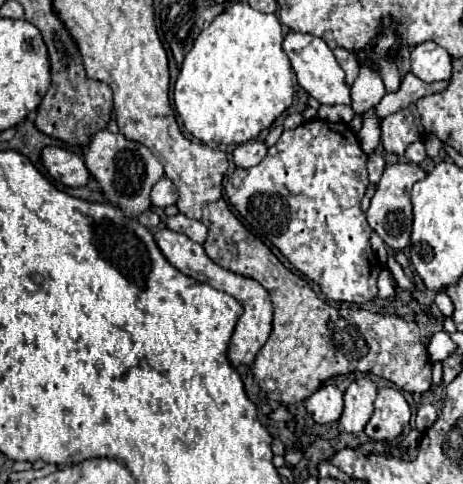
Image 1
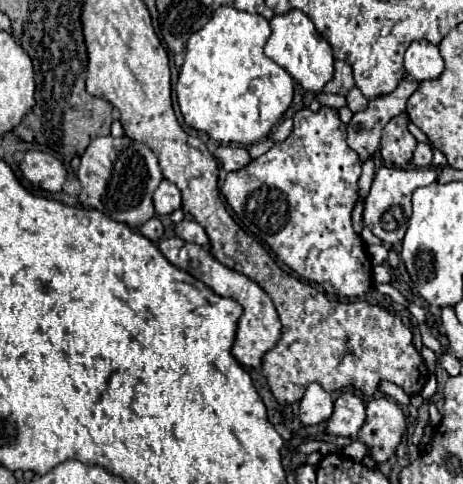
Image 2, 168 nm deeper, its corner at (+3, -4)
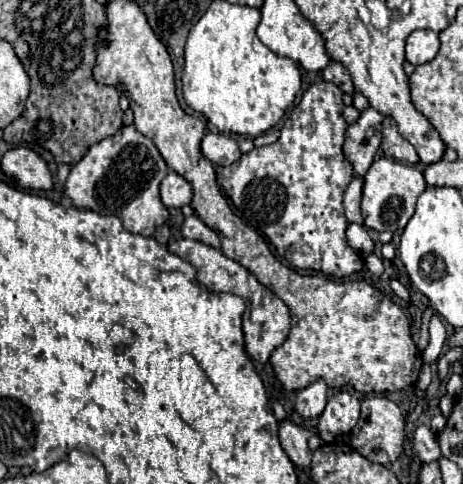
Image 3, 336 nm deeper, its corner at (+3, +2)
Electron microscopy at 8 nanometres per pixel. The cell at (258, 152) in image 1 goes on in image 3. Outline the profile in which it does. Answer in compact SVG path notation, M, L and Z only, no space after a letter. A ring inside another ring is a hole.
M208 132L202 140L202 154L220 166L230 166L232 162L236 162L242 152L238 148L238 142L226 134L212 134Z

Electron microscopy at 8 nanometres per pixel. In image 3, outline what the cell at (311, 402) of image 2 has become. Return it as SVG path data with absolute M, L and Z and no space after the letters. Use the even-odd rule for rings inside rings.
M316 380L314 384L306 386L296 396L296 412L304 418L320 416L328 402L328 386L322 380Z

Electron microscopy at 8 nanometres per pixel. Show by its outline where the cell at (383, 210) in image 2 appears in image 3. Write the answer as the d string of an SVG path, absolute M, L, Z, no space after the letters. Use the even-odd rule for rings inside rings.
M390 158L374 160L370 170L364 174L364 192L362 192L364 224L376 232L404 230L404 226L414 214L416 198L424 188L426 188L424 174L416 166L402 164Z

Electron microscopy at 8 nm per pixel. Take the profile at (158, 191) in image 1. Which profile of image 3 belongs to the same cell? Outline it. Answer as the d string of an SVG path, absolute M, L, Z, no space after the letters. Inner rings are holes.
M170 170L160 184L160 198L166 208L180 208L184 204L190 204L192 188L182 176Z

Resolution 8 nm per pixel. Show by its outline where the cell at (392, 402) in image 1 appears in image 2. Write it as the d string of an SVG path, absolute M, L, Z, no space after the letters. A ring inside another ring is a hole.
M380 396L366 404L366 422L356 440L366 444L368 456L376 464L382 464L394 456L404 432L406 418L400 406L394 400Z

